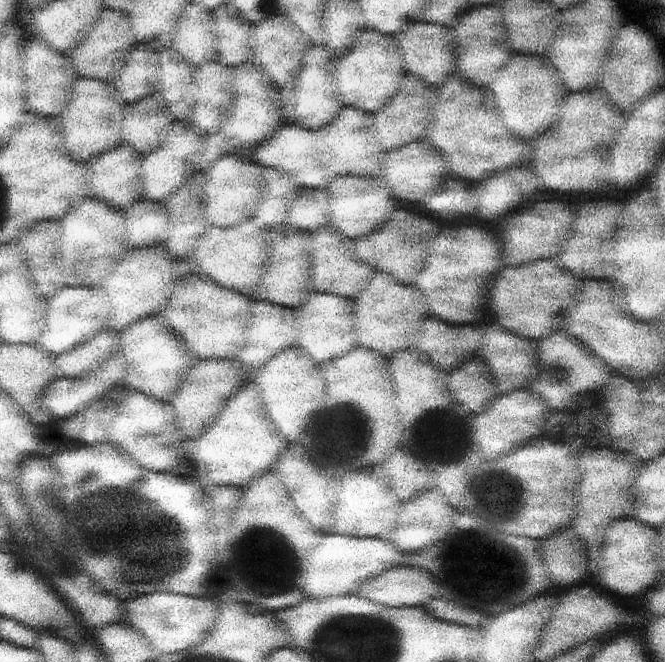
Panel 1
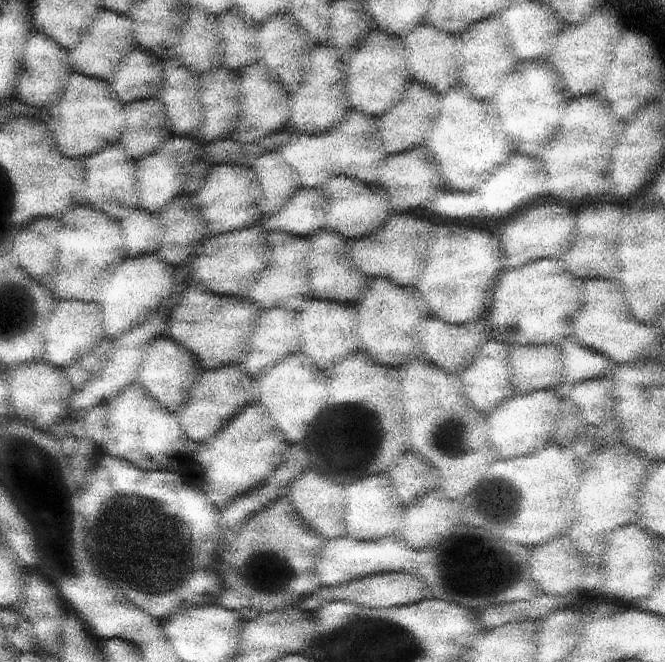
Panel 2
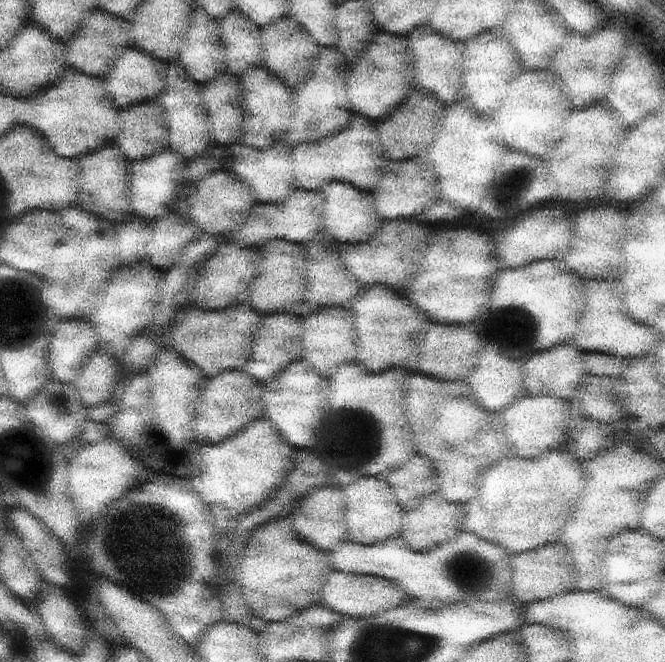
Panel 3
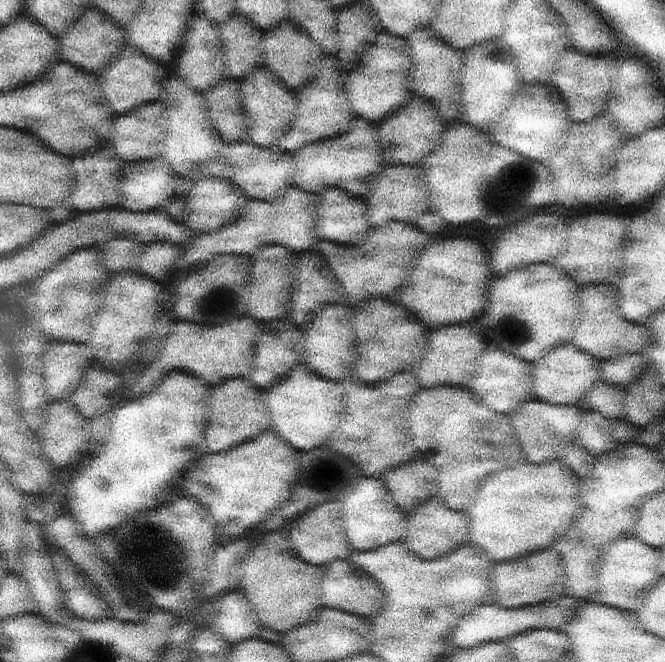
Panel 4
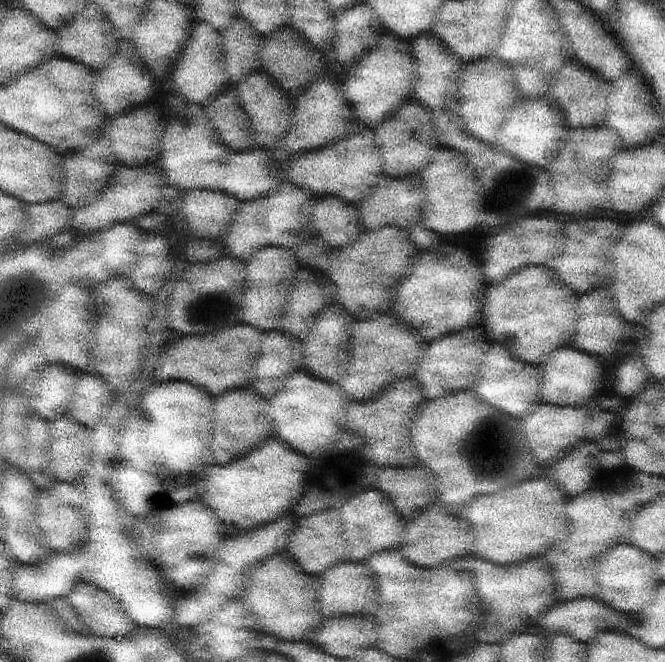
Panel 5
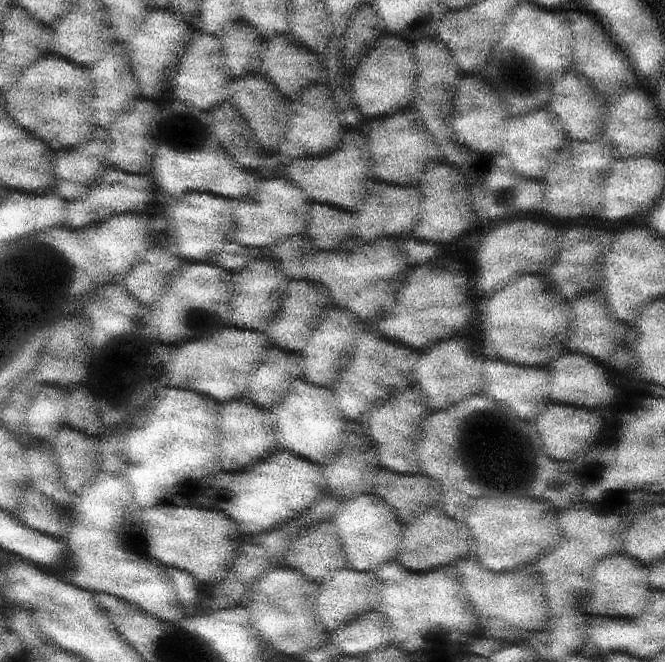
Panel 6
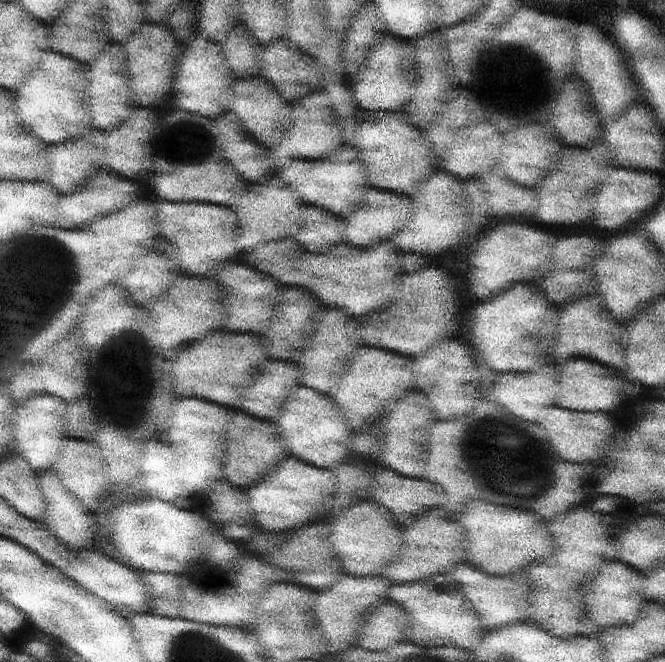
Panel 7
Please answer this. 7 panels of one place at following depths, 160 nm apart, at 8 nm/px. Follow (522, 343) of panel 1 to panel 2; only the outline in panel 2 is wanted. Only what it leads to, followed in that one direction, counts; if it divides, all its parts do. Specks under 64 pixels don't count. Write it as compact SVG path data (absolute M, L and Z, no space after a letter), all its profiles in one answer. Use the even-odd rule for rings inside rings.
M509 345L508 366L512 372L512 383L516 395L525 395L532 391L544 391L544 388L559 388L560 348L547 345Z

